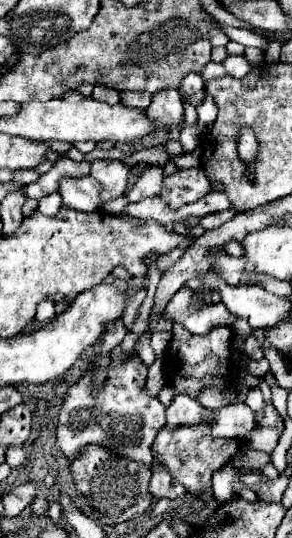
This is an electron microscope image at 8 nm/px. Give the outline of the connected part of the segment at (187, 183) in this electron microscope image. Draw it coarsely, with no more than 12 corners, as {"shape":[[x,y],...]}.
{"shape":[[195,167],[165,177],[161,199],[179,209],[205,197],[209,179]]}

